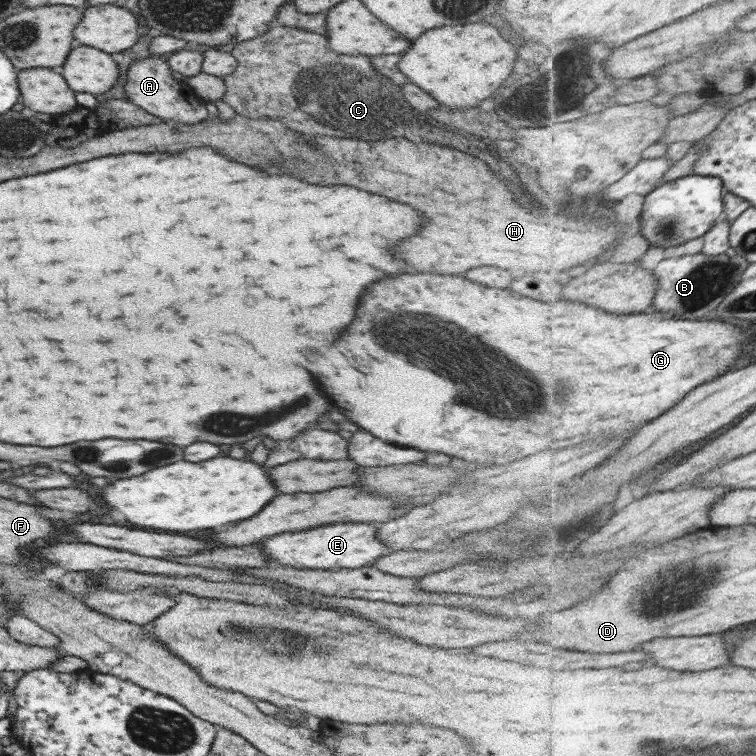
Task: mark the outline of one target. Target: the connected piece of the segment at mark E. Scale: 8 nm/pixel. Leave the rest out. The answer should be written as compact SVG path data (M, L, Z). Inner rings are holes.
M347 521L347 524L327 524L301 532L283 532L265 540L269 562L297 569L359 568L371 565L377 558L391 553L391 549L375 537L376 524Z

